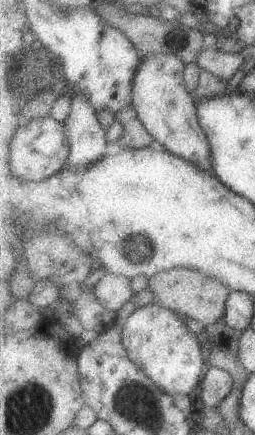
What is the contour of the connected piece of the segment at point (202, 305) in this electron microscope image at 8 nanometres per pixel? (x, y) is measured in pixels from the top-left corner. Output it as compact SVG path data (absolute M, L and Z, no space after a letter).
M178 267L169 271L162 271L150 280L152 290L157 294L158 303L186 319L196 319L207 328L214 323L226 319L228 301L234 292L220 279L212 278L201 270Z

